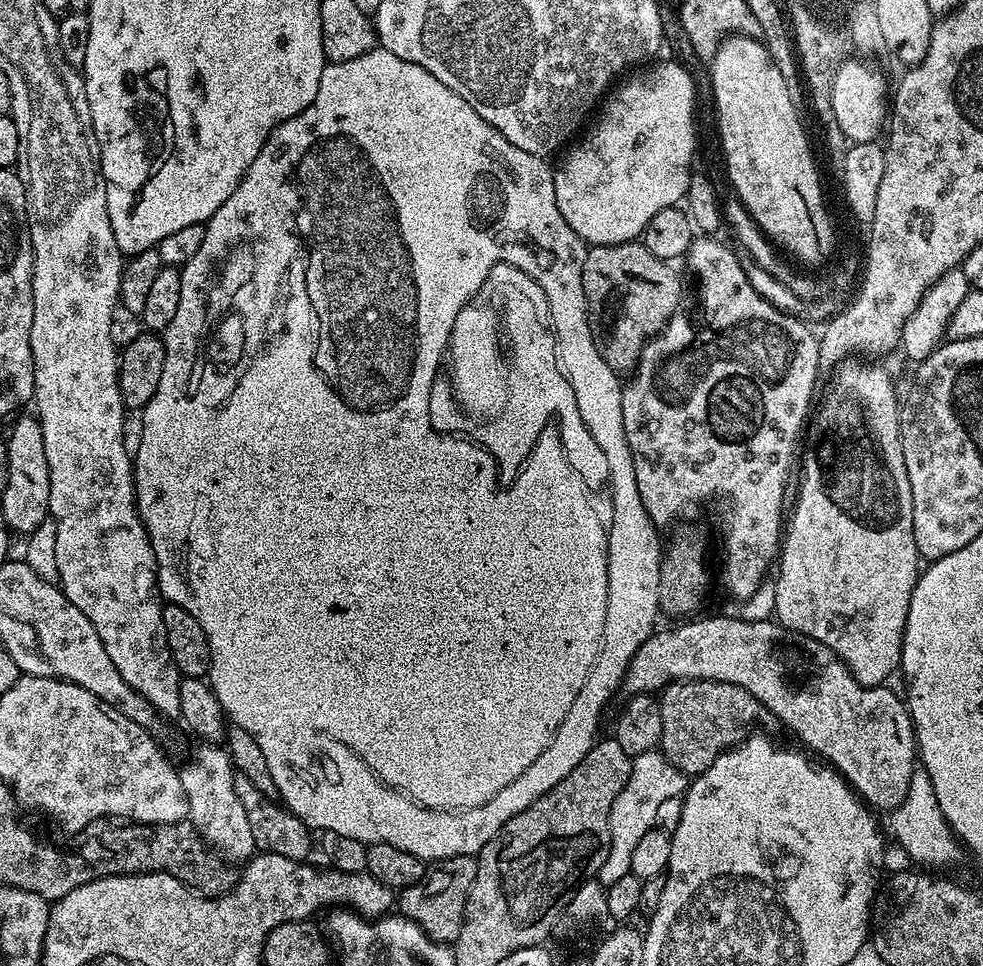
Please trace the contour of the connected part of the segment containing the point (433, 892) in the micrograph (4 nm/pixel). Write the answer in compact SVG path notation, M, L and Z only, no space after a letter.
M459 856L438 860L425 867L424 877L399 893L399 915L413 920L430 939L451 945L462 930L466 902L476 877L476 861L476 856Z

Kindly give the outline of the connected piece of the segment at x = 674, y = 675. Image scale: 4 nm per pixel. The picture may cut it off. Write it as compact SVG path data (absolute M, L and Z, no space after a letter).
M700 618L677 623L677 628L665 632L657 630L638 646L622 685L629 697L659 693L674 680L717 680L742 686L742 690L758 698L765 713L773 712L805 744L805 749L813 748L817 757L825 756L829 760L825 761L848 781L865 804L891 810L904 801L910 778L918 770L918 747L912 717L901 697L899 700L888 686L862 686L836 654L817 640L808 640L806 646L813 666L820 669L812 681L799 684L791 670L784 668L776 649L783 640L786 647L794 647L798 637L775 619L696 619Z

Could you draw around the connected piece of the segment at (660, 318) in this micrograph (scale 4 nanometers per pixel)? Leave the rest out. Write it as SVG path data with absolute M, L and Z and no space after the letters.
M643 242L598 244L585 251L582 290L586 294L588 325L598 354L602 354L602 358L606 358L606 366L613 368L618 374L631 373L640 358L643 344L661 332L669 317L681 307L680 280L672 268L675 267L671 263L654 258L654 254L646 250Z

